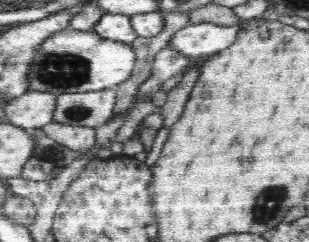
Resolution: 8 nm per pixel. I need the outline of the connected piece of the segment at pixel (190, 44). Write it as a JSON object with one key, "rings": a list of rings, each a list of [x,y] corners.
{"rings":[[[243,21],[235,26],[221,26],[213,23],[188,23],[171,38],[171,47],[195,61],[229,48],[235,42]]]}

